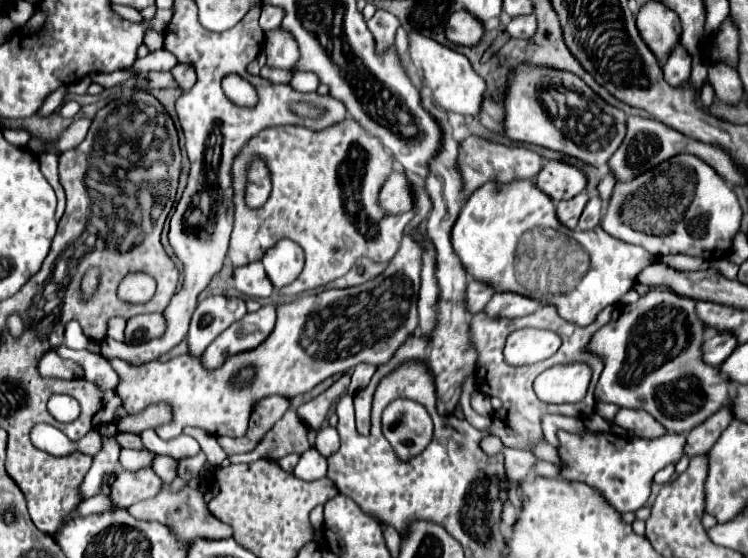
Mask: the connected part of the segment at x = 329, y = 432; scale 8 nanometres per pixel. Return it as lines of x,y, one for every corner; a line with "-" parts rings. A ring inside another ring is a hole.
325,426
317,432
317,438
315,438
315,450
319,454
323,454
325,458
329,458
331,454
335,454
339,450
339,434
333,426

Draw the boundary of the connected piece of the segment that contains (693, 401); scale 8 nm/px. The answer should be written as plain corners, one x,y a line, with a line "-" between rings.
653,288
635,304
619,304
611,320
587,344
591,354
603,356
597,400
645,410
667,432
687,434
729,402
729,380
701,360
703,330
705,326
699,326
699,318
695,318
695,300
671,290

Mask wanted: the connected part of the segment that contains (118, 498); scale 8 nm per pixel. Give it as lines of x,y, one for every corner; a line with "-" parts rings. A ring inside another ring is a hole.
141,468
137,472
121,470
113,484
109,498
113,502
113,510
127,510
135,502
153,498
161,490
161,480
151,468

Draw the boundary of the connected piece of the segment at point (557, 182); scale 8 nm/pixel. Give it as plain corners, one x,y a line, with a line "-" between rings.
549,160
535,178
535,186
547,194
553,202
569,200
585,190
587,178
575,166

